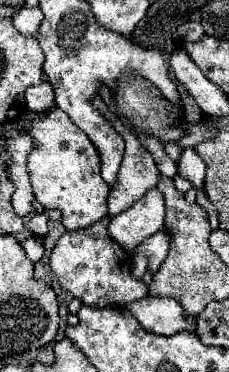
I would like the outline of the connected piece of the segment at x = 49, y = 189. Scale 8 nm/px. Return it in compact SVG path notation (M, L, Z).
M53 107L45 113L29 115L29 121L25 121L25 133L33 139L33 149L27 155L27 171L31 177L35 199L45 209L59 209L61 211L61 223L67 231L85 229L93 225L95 221L103 219L107 215L107 197L111 189L105 185L105 181L99 175L99 155L89 137L77 129L77 125L69 119L67 113L63 113L59 107Z

